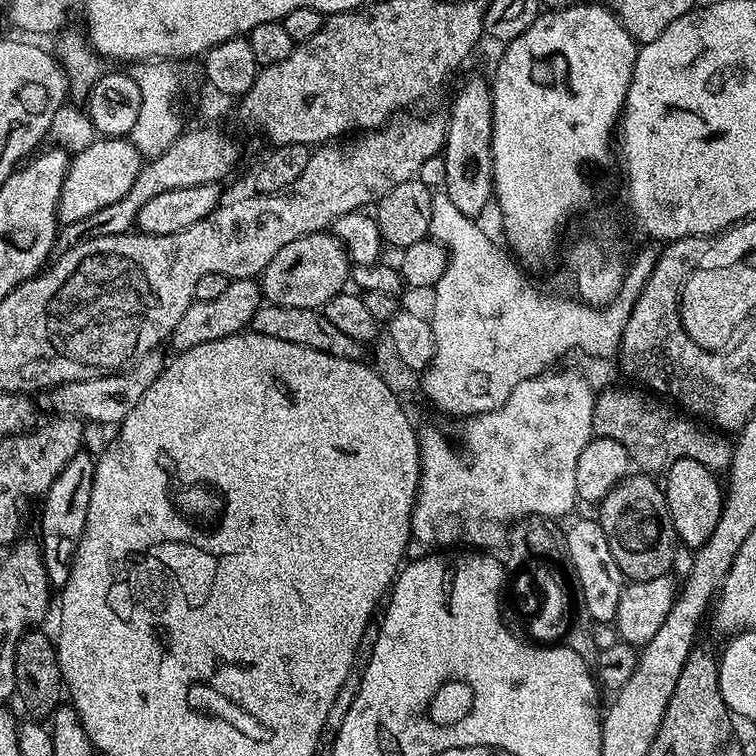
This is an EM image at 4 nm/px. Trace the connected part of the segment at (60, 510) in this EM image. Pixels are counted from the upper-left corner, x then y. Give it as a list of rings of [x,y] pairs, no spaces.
[[[82,450],[62,466],[62,474],[50,486],[50,490],[44,493],[40,508],[40,536],[38,543],[40,552],[44,555],[44,565],[48,575],[48,583],[53,589],[59,590],[64,587],[65,582],[70,578],[72,559],[82,542],[82,534],[86,530],[86,510],[90,510],[90,490],[94,486],[94,470],[96,469],[97,457],[91,456],[88,450]]]

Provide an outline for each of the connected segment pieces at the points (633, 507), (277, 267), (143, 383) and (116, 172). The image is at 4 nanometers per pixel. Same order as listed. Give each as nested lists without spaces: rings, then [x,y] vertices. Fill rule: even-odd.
[[[635,474],[625,476],[598,505],[598,511],[600,511],[598,519],[606,534],[606,542],[610,542],[610,554],[614,554],[614,562],[618,562],[622,574],[629,581],[649,580],[650,578],[669,575],[672,572],[674,554],[678,547],[674,522],[670,518],[670,510],[664,497],[663,487],[659,483],[656,485],[652,481],[655,479],[651,475],[636,475],[640,476],[635,476]]]
[[[331,231],[311,232],[282,246],[265,266],[258,283],[263,299],[283,308],[323,309],[330,298],[345,291],[354,265],[344,244]]]
[[[160,350],[147,352],[145,356],[133,360],[123,371],[96,374],[93,375],[93,380],[69,380],[47,393],[48,404],[53,408],[53,413],[77,417],[89,425],[92,423],[119,426],[126,414],[130,414],[130,410],[134,410],[134,406],[142,402],[142,394],[150,390],[152,383],[164,371],[166,359],[164,360],[162,353]]]
[[[96,138],[92,145],[69,159],[68,173],[62,182],[62,194],[58,200],[56,215],[61,225],[85,220],[98,210],[126,198],[134,178],[142,167],[140,151],[128,138]]]

